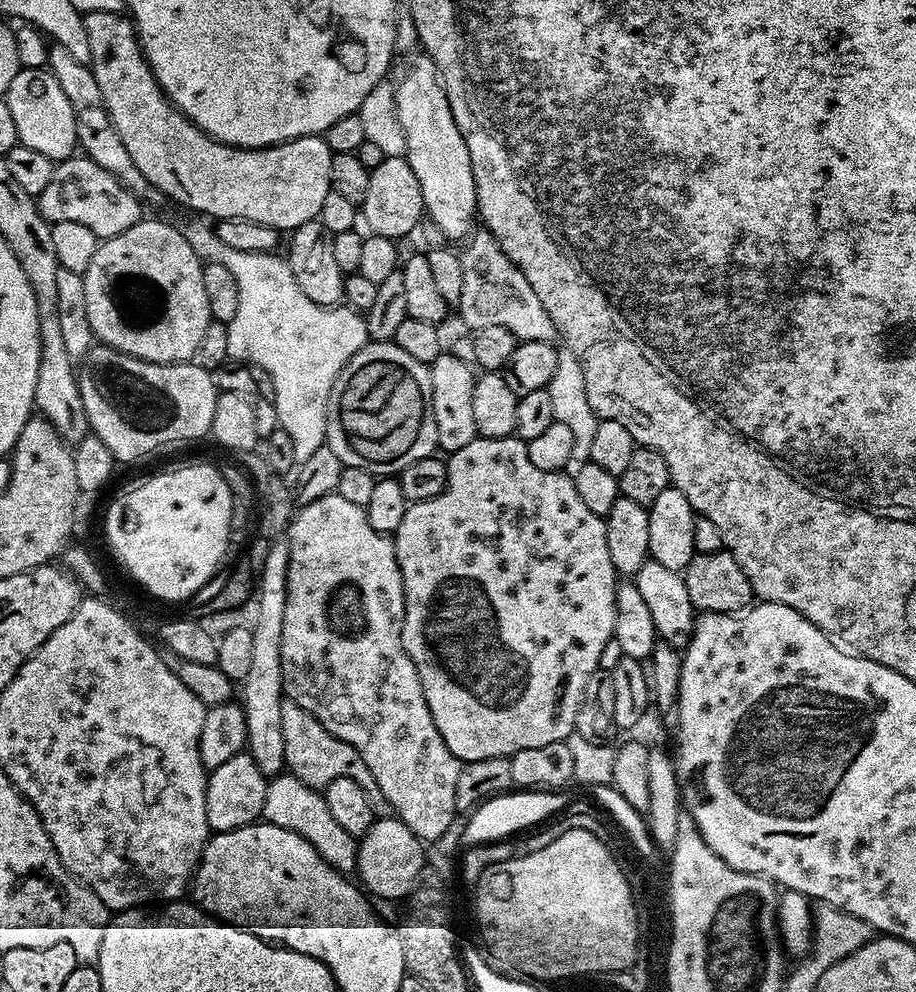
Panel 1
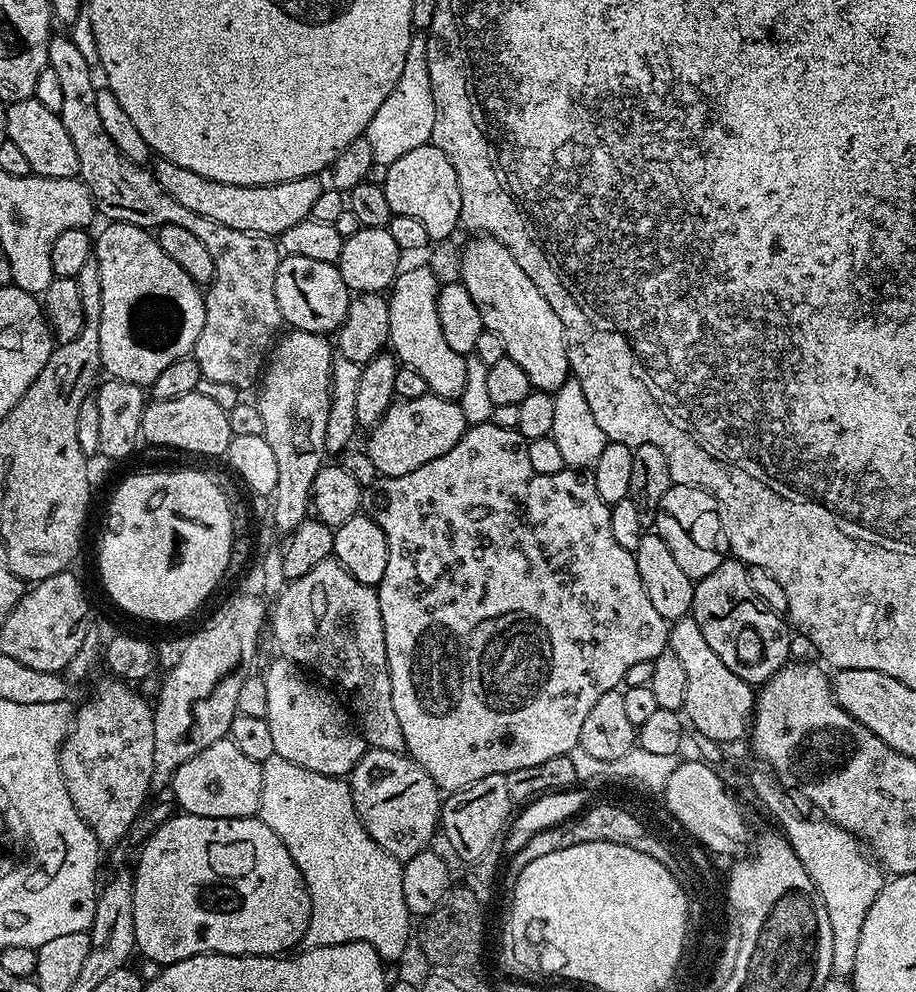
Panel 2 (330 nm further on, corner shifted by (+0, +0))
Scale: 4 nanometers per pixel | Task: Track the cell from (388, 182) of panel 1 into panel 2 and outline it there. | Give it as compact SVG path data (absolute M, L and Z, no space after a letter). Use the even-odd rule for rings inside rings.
M431 142L418 146L418 150L410 150L410 154L402 154L398 162L388 165L384 189L393 216L417 220L426 230L429 241L447 241L455 234L456 228L461 227L462 194L458 174L450 158L446 158L446 154Z

